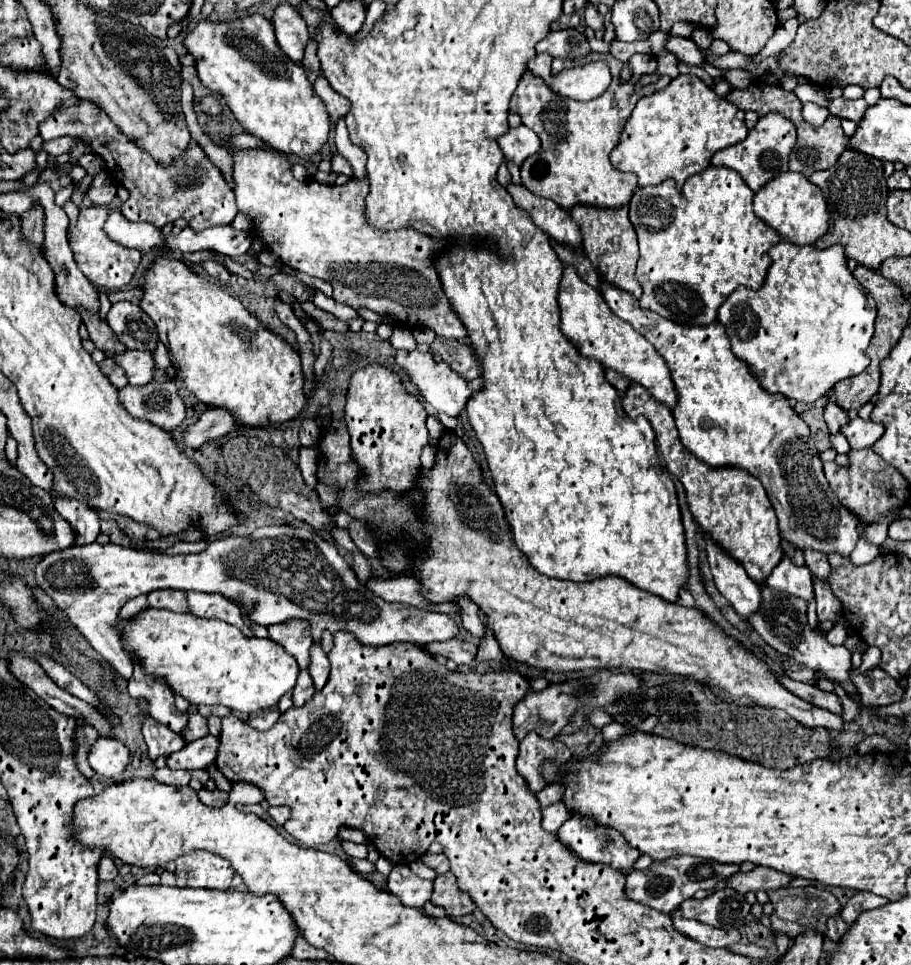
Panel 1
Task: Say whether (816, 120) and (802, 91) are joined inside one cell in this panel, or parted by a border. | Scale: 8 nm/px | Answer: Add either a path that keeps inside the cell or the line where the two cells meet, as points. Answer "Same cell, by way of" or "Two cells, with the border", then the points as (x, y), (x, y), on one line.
Two cells, with the border (802, 104), (805, 104), (807, 102), (813, 102), (818, 104), (818, 106), (828, 108)

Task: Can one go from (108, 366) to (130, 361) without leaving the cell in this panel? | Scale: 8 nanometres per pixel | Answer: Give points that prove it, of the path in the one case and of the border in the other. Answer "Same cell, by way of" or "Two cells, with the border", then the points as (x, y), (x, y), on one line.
Two cells, with the border (114, 357), (114, 359), (121, 365), (121, 368), (123, 368), (124, 373), (127, 373), (129, 384)

